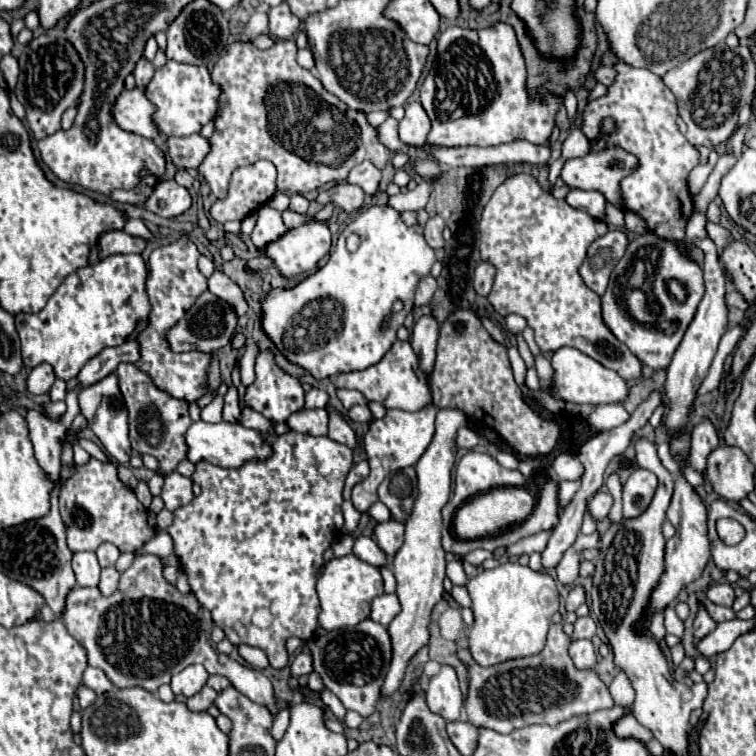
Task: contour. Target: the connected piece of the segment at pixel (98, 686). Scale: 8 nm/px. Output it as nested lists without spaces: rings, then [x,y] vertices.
[[[87,667],[83,673],[83,685],[87,685],[89,689],[93,689],[97,695],[109,691],[113,687],[113,683],[107,679],[107,675],[103,675],[103,671],[99,671],[97,667]]]

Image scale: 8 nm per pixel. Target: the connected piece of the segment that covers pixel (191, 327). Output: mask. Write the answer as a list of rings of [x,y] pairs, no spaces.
[[[205,291],[199,295],[199,299],[191,305],[187,311],[187,317],[183,317],[169,333],[167,339],[171,343],[173,351],[203,351],[203,353],[215,353],[221,347],[229,345],[237,329],[237,313],[233,307],[213,295],[211,291]]]

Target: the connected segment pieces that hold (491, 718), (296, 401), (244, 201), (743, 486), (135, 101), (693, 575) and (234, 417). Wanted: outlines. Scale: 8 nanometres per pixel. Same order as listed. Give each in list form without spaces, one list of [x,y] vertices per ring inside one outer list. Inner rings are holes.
[[[551,625],[545,651],[533,657],[511,659],[491,667],[481,667],[465,649],[463,663],[469,671],[469,691],[465,699],[465,711],[469,723],[475,727],[493,729],[497,733],[511,733],[519,727],[545,723],[557,725],[577,715],[595,713],[599,709],[611,709],[615,703],[605,683],[593,671],[579,671],[571,663],[567,649],[571,637],[565,635],[563,625]]]
[[[269,349],[261,351],[257,355],[257,363],[255,363],[255,383],[251,383],[247,387],[245,403],[249,407],[253,407],[255,411],[263,413],[267,419],[273,419],[277,423],[285,423],[291,413],[303,409],[303,399],[305,399],[305,393],[303,393],[299,379],[295,379],[293,375],[279,369],[275,363],[275,355]]]
[[[261,159],[253,165],[237,167],[229,181],[225,199],[217,199],[209,213],[215,221],[225,223],[231,219],[243,219],[263,207],[277,191],[277,169],[271,161]]]
[[[719,445],[709,455],[707,481],[711,483],[713,491],[723,499],[739,501],[747,497],[747,493],[751,493],[755,487],[753,471],[753,463],[741,449]]]
[[[123,89],[123,95],[119,95],[119,99],[115,101],[111,115],[115,117],[121,129],[147,139],[155,139],[159,135],[159,129],[153,121],[155,111],[155,103],[151,103],[143,91]]]
[[[683,475],[677,477],[675,481],[675,493],[667,511],[667,519],[673,523],[675,527],[675,535],[667,541],[665,547],[665,571],[659,579],[659,583],[655,585],[655,589],[651,591],[651,599],[647,605],[645,615],[635,623],[637,629],[647,631],[651,625],[651,617],[659,611],[663,611],[671,601],[677,599],[679,591],[693,583],[695,579],[701,577],[711,553],[709,553],[709,533],[707,533],[707,507],[705,501],[701,499],[701,495],[695,491],[693,485],[687,483],[687,479]]]
[[[231,385],[227,395],[225,395],[225,407],[223,407],[223,419],[237,423],[241,417],[241,407],[239,407],[239,397],[237,397],[237,389]]]

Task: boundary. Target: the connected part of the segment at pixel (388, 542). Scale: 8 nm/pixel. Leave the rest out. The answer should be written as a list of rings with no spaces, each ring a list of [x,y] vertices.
[[[395,519],[387,523],[379,523],[375,527],[375,539],[379,547],[387,553],[387,557],[393,557],[399,551],[399,547],[403,545],[403,533],[405,533],[405,525]]]

